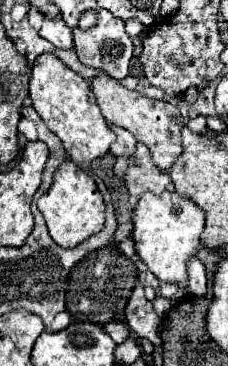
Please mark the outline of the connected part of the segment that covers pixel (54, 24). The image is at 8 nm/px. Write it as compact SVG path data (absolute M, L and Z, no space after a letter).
M62 16L58 18L46 18L44 26L38 32L44 40L52 42L56 48L72 48L72 30L66 26Z

